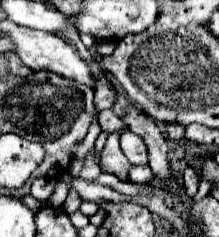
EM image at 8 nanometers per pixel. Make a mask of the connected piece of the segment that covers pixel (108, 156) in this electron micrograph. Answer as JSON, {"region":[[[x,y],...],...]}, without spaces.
{"region":[[[125,126],[125,128],[119,130],[119,132],[113,132],[110,138],[107,139],[101,154],[101,171],[115,174],[115,176],[121,180],[128,178],[128,172],[131,168],[129,160],[125,160],[125,154],[123,154],[121,148],[119,148],[119,136],[121,136],[123,132],[129,132],[129,126]]]}

